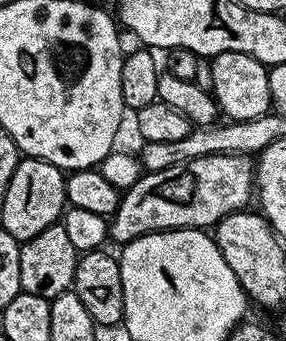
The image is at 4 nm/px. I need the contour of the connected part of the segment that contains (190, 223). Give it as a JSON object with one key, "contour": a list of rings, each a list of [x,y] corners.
{"contour":[[[206,155],[188,163],[173,165],[169,169],[140,174],[137,182],[120,194],[117,209],[109,217],[110,242],[126,245],[155,231],[214,228],[226,215],[242,211],[248,206],[250,199],[252,202],[253,192],[256,190],[256,170],[256,164],[250,155]]]}

